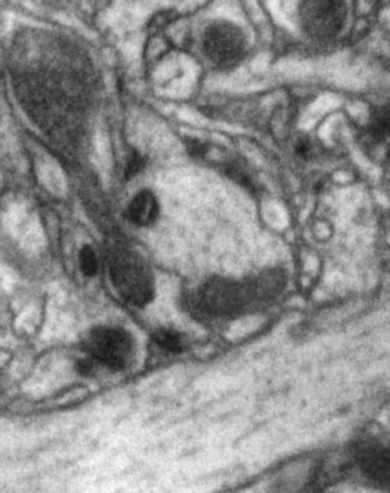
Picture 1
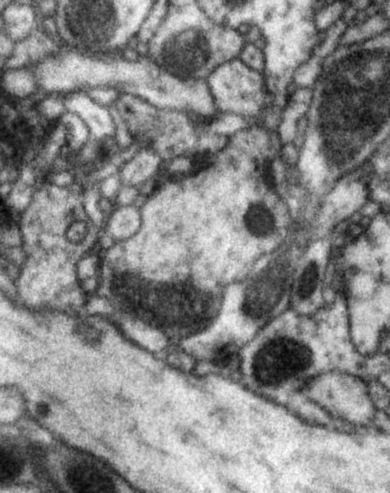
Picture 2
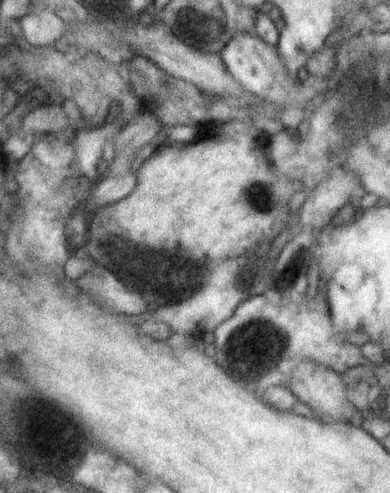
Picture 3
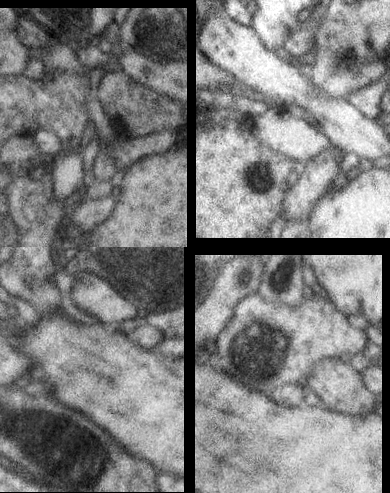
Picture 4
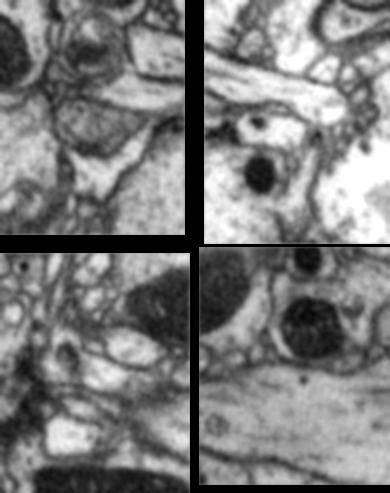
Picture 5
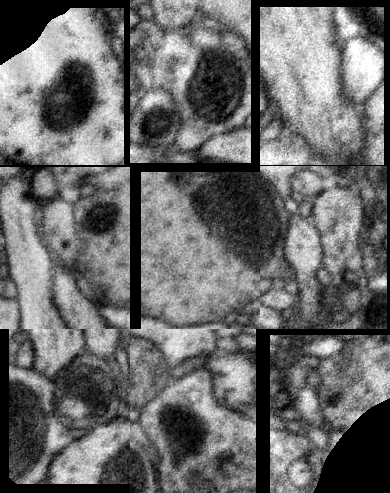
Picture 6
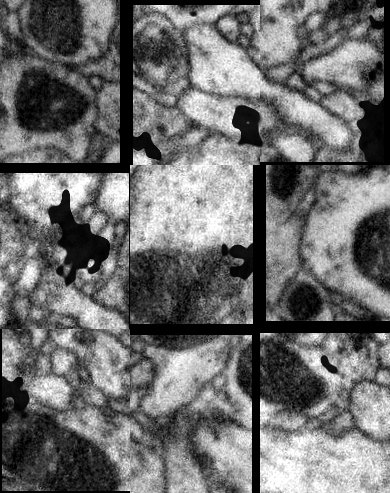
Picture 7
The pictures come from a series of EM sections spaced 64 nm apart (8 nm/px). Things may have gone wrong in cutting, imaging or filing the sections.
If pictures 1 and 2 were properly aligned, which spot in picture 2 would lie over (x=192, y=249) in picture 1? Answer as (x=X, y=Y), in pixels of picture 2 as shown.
(x=205, y=259)

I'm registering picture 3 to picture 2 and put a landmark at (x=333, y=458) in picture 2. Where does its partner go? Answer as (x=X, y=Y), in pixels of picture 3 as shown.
(x=296, y=444)

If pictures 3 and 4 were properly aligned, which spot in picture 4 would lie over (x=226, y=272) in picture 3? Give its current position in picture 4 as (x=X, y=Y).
(x=221, y=275)

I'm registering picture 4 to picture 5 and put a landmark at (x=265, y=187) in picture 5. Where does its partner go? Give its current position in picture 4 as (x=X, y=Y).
(x=268, y=185)

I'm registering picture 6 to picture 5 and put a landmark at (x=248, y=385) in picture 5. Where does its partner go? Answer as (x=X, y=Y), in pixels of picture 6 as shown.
(x=296, y=128)

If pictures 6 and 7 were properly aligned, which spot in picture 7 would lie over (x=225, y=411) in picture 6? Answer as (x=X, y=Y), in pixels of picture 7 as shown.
(x=33, y=147)

